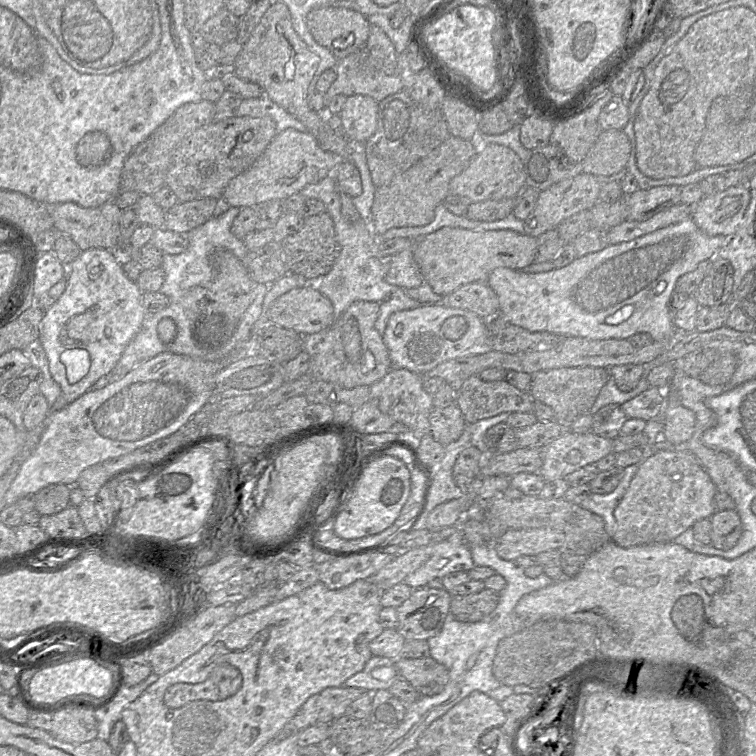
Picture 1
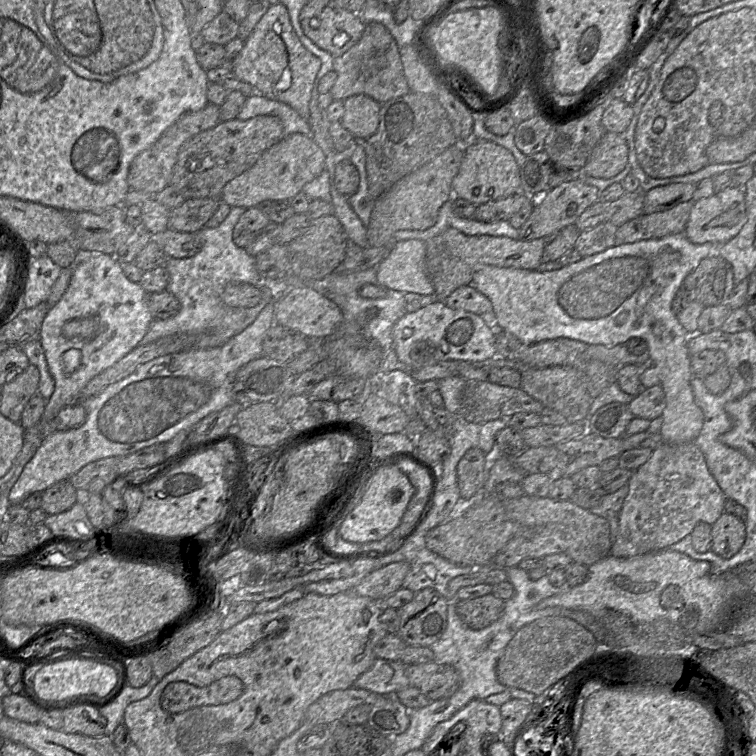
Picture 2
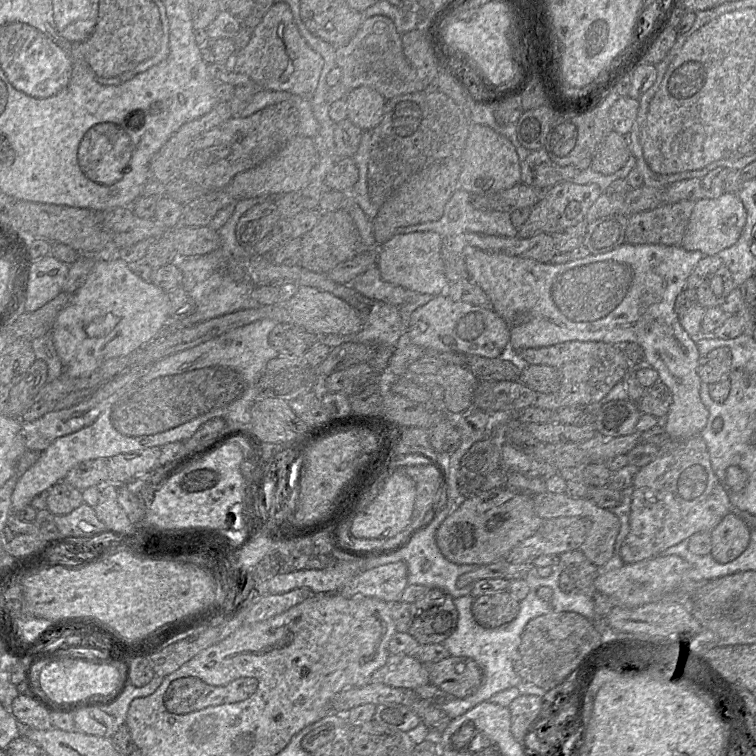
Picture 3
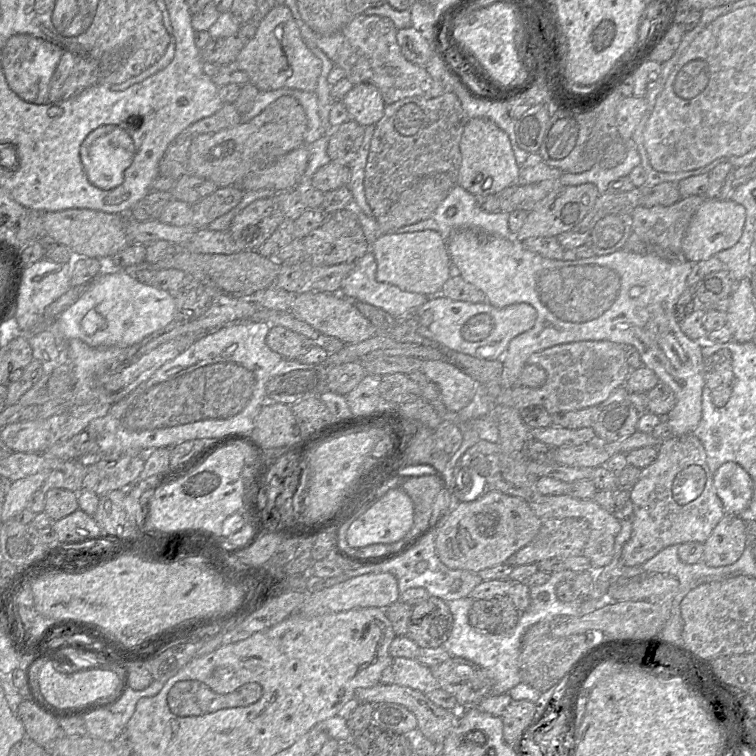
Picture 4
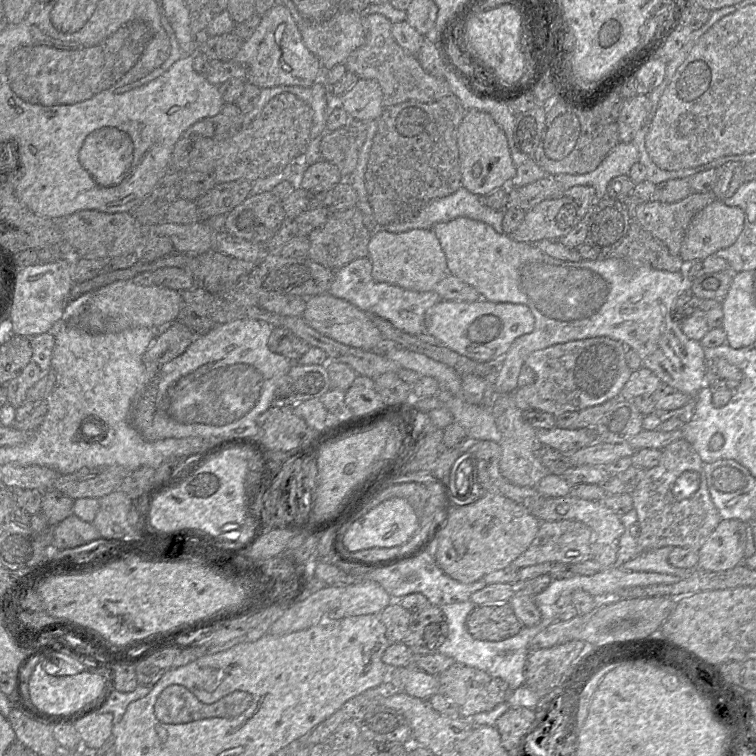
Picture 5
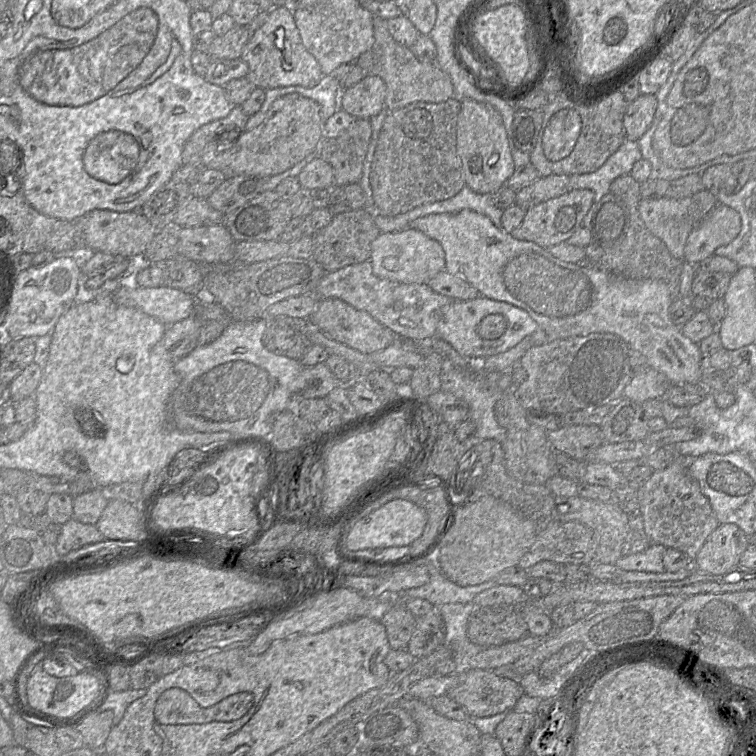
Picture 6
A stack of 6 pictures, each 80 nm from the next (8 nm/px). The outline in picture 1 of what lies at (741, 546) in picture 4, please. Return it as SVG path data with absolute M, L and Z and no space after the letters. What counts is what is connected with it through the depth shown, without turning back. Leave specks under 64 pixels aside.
M735 510L716 511L711 517L711 545L728 551L738 542L742 534L742 523Z

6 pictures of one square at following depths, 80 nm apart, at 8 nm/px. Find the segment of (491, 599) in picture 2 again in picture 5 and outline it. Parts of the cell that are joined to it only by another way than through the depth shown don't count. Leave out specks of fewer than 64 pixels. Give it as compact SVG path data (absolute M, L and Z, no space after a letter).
M510 602L476 605L466 617L470 635L482 641L501 641L516 635L523 627Z

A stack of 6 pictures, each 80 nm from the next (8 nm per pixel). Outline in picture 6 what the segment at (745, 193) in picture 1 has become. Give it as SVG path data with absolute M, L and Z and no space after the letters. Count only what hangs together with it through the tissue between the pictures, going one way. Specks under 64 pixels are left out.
M718 203L690 233L684 248L684 261L698 264L713 255L719 246L733 241L740 231L740 214L735 209Z

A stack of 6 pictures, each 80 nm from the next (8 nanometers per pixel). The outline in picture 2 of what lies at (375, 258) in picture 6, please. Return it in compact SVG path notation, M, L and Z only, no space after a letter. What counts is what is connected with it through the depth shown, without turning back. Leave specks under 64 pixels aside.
M393 242L387 256L377 266L377 283L402 293L434 294L434 286L426 271L425 242Z

